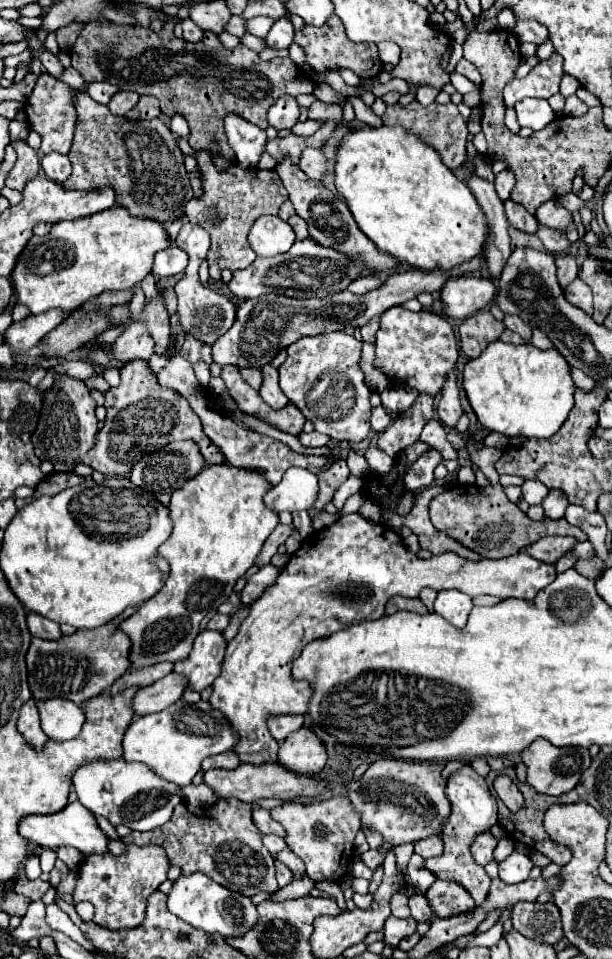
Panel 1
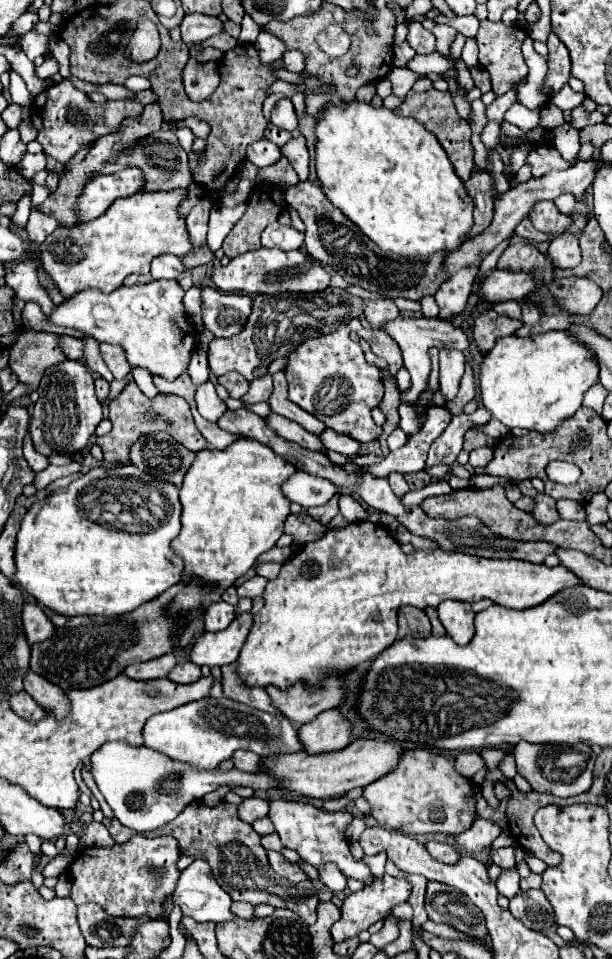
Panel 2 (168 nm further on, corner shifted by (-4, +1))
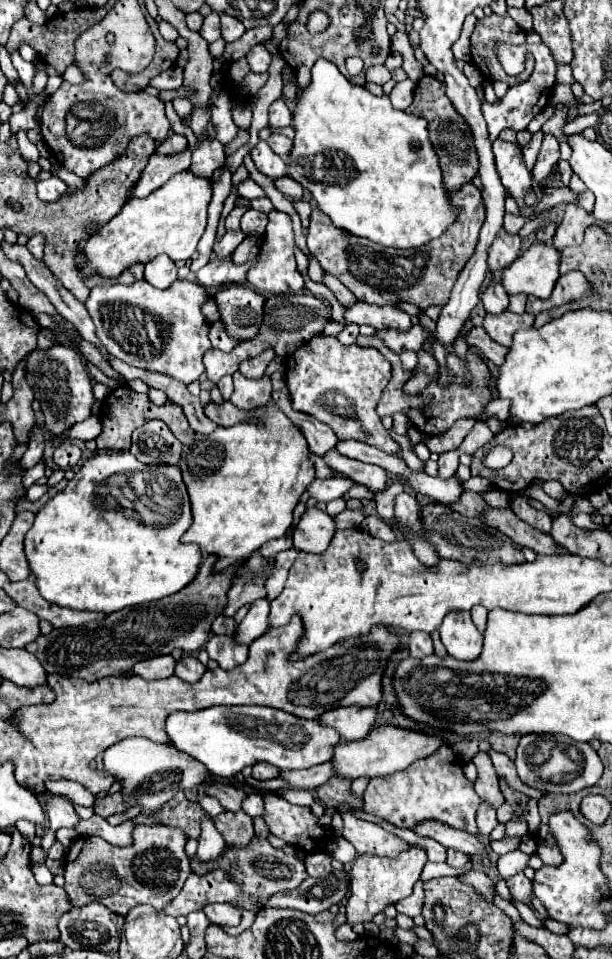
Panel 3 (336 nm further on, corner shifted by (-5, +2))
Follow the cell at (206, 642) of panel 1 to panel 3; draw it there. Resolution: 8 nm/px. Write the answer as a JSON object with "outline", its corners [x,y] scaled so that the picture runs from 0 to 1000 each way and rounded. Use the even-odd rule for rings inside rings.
{"outline":[[[420,625],[410,629],[410,635],[407,639],[400,641],[400,645],[394,648],[394,652],[387,654],[387,668],[391,670],[400,670],[407,673],[413,666],[426,664],[426,660],[436,658],[440,650],[436,650],[436,643],[440,643],[440,627],[436,625]]]}

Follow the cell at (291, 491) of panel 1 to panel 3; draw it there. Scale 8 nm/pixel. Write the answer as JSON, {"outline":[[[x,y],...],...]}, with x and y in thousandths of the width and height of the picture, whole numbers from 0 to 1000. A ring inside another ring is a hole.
{"outline":[[[544,497],[544,499],[515,499],[502,512],[518,522],[544,522],[544,520],[560,518],[574,508],[577,508],[574,499]]]}

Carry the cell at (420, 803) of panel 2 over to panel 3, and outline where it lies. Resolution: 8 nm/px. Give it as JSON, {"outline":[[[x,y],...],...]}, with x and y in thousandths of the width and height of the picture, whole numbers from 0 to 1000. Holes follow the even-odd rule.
{"outline":[[[724,777],[704,789],[678,794],[655,806],[639,806],[636,810],[609,810],[593,829],[596,848],[616,850],[645,862],[675,864],[694,854],[714,854],[770,871],[783,871],[776,860],[776,846],[783,835],[786,833],[779,831],[773,816],[757,808],[753,796],[734,777]]]}

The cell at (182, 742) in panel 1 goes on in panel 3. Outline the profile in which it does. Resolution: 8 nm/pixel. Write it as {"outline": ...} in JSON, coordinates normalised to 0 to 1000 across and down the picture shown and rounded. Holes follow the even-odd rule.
{"outline":[[[400,735],[400,737],[342,737],[328,741],[289,741],[273,748],[273,764],[279,769],[279,775],[299,783],[309,785],[312,789],[322,789],[342,806],[351,810],[384,810],[394,802],[410,800],[417,796],[443,796],[456,802],[505,802],[511,798],[531,796],[544,791],[544,777],[557,775],[557,766],[547,760],[538,760],[538,756],[525,756],[518,750],[492,750],[475,743],[466,743],[459,739],[446,737],[417,737],[417,735]]]}

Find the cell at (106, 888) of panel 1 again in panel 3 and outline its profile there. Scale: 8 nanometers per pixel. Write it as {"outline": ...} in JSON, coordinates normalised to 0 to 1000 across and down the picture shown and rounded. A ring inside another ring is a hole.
{"outline":[[[221,860],[217,862],[217,879],[208,883],[181,883],[165,873],[126,873],[126,877],[113,883],[113,889],[106,894],[106,931],[113,933],[113,942],[119,946],[142,944],[149,940],[158,940],[181,950],[194,954],[208,954],[211,948],[224,944],[250,944],[257,950],[263,950],[273,942],[279,942],[292,929],[299,927],[302,917],[312,912],[309,894],[302,892],[302,867],[279,862],[279,860]]]}

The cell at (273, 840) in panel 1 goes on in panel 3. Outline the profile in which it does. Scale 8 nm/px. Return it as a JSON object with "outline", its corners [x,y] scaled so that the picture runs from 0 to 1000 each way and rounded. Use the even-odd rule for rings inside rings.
{"outline":[[[407,827],[394,842],[407,852],[426,852],[430,850],[430,831],[423,827]]]}

